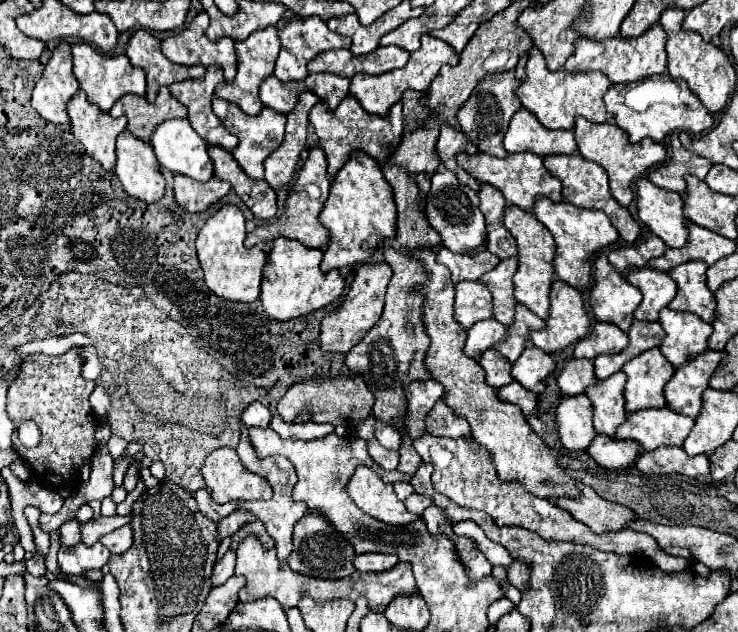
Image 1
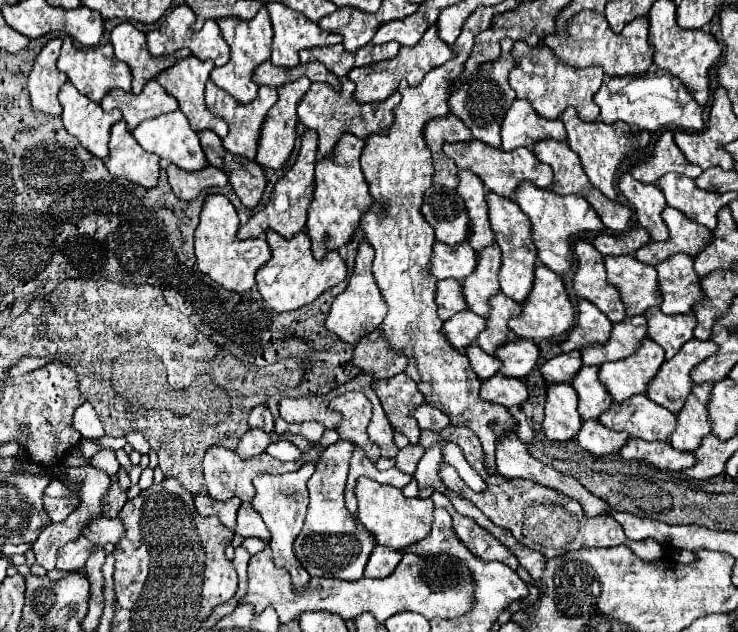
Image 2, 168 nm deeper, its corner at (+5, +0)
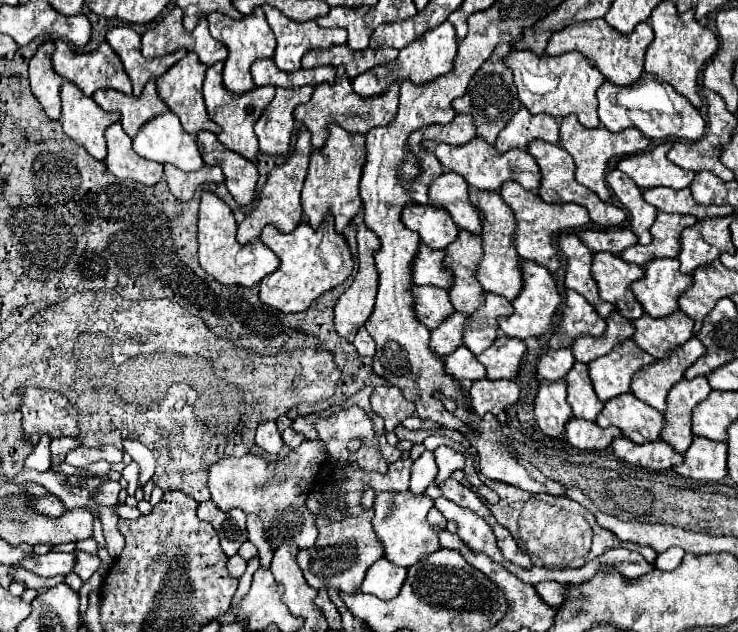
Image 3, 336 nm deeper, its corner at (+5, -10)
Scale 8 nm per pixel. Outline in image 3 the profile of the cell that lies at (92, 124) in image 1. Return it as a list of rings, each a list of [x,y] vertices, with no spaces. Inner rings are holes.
[[[65,82],[61,86],[61,100],[63,112],[59,122],[63,124],[63,132],[79,146],[83,146],[93,158],[105,160],[107,148],[103,132],[107,126],[119,120],[119,114],[99,108],[97,102],[85,96],[73,82]]]

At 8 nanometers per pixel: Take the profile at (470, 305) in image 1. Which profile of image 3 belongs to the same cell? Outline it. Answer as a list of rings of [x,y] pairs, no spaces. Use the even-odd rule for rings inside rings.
[[[411,286],[411,294],[415,298],[413,310],[419,322],[423,322],[429,330],[437,326],[439,320],[447,318],[455,312],[447,298],[447,290],[431,288],[431,286]]]

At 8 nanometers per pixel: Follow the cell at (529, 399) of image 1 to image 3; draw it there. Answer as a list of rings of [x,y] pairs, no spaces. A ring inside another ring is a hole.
[[[475,380],[471,384],[471,406],[473,410],[483,416],[485,412],[491,412],[497,416],[499,412],[505,412],[509,406],[513,406],[519,398],[519,386],[513,380]]]

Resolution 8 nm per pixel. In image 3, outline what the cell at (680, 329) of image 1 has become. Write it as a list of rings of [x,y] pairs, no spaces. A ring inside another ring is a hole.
[[[675,310],[663,318],[651,318],[643,314],[641,318],[631,322],[635,328],[633,340],[639,348],[649,352],[653,358],[665,358],[675,346],[681,346],[693,336],[693,322],[681,310]]]

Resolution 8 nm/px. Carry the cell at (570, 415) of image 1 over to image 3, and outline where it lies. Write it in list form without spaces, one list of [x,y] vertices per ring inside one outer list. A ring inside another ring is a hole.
[[[541,380],[533,402],[533,410],[539,428],[551,438],[561,438],[565,424],[571,418],[571,408],[567,406],[565,398],[567,398],[567,390],[563,380],[557,382]]]

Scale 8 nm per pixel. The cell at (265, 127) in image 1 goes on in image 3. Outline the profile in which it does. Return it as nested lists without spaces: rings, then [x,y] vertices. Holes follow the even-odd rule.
[[[215,62],[213,66],[207,68],[205,82],[203,82],[205,108],[209,112],[209,118],[213,118],[213,122],[217,122],[221,126],[221,134],[217,136],[219,142],[225,144],[229,150],[241,154],[243,158],[253,160],[255,154],[259,152],[257,138],[255,138],[255,132],[253,132],[253,124],[257,122],[259,114],[265,110],[267,102],[275,96],[275,88],[273,86],[259,86],[259,88],[253,88],[251,92],[245,92],[245,94],[231,94],[223,86],[223,78],[221,78],[223,64],[225,62]]]

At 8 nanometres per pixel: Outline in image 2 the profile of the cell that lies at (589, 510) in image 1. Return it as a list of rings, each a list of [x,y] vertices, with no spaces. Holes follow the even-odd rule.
[[[507,436],[507,440],[503,440],[503,444],[499,444],[499,456],[497,456],[497,468],[499,472],[509,478],[509,480],[515,480],[515,478],[521,478],[521,480],[531,480],[535,484],[541,484],[541,486],[547,486],[547,488],[553,488],[557,492],[563,492],[565,496],[577,500],[585,512],[585,516],[601,516],[601,514],[607,514],[607,504],[593,496],[589,490],[585,490],[577,478],[573,476],[565,476],[561,472],[557,472],[555,468],[551,466],[545,466],[541,464],[539,460],[535,460],[529,452],[527,452],[527,446],[517,438],[517,436]]]

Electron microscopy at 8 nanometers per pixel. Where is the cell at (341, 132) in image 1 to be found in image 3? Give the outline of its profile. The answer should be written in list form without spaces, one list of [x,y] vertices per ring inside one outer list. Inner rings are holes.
[[[339,66],[337,68],[337,78],[333,84],[319,84],[315,86],[315,92],[311,96],[311,100],[307,104],[301,104],[295,108],[293,116],[295,120],[299,120],[301,124],[307,126],[307,130],[311,132],[311,144],[313,148],[321,148],[327,140],[327,126],[331,122],[339,124],[341,128],[353,132],[353,134],[367,134],[371,128],[375,126],[387,126],[389,122],[393,122],[395,114],[397,114],[397,102],[399,102],[399,82],[391,84],[383,94],[373,96],[373,98],[361,98],[353,86],[351,80],[345,74],[345,68]]]

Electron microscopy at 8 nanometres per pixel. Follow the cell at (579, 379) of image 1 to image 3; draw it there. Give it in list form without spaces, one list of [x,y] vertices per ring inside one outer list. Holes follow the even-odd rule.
[[[549,348],[537,362],[537,374],[541,378],[551,378],[551,380],[559,380],[565,378],[567,370],[571,370],[575,358],[571,354],[571,348],[559,348],[553,350]]]

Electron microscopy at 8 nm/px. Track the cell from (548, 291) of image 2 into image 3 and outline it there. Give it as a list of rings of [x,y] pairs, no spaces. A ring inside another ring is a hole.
[[[521,260],[521,274],[523,274],[523,288],[521,288],[519,296],[513,300],[515,312],[511,316],[501,316],[497,322],[499,322],[499,328],[507,336],[525,340],[527,336],[541,336],[549,330],[551,320],[555,316],[555,310],[561,304],[561,296],[555,288],[555,282],[553,282],[547,268],[543,268],[531,260]]]

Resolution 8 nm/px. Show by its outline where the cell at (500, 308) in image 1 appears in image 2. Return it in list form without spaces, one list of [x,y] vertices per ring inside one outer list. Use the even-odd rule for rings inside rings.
[[[489,246],[479,252],[479,268],[463,282],[463,296],[469,310],[479,316],[489,316],[489,298],[495,296],[499,288],[499,268],[501,268],[501,248]]]

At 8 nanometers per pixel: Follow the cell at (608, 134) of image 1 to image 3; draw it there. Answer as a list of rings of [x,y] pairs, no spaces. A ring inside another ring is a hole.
[[[569,114],[561,120],[561,138],[559,138],[559,146],[563,150],[567,150],[573,160],[575,160],[575,180],[583,186],[587,186],[589,190],[593,190],[601,200],[609,202],[609,190],[605,184],[605,176],[609,170],[609,162],[611,158],[621,158],[621,156],[631,156],[631,154],[639,154],[649,146],[649,140],[635,128],[627,128],[619,134],[609,132],[605,126],[597,126],[597,128],[585,128],[579,124],[579,120],[575,118],[575,114]]]

